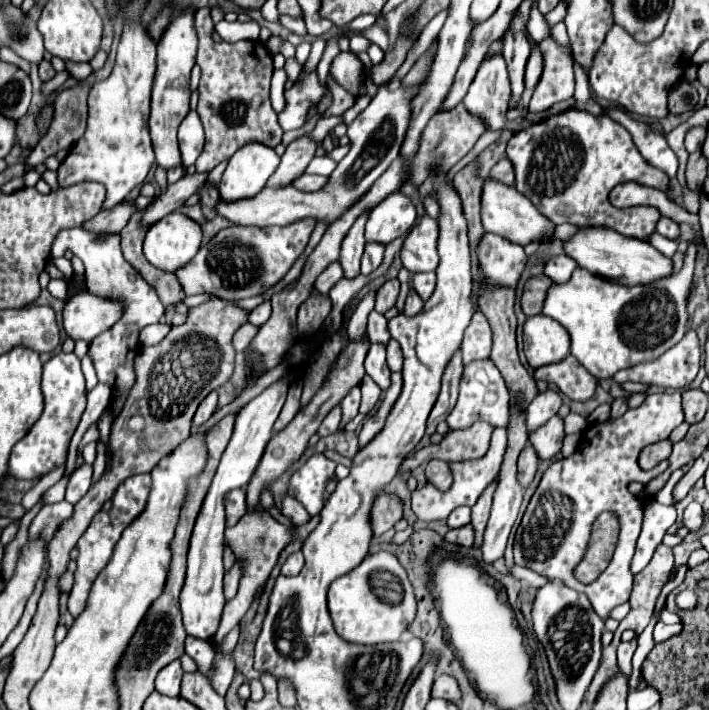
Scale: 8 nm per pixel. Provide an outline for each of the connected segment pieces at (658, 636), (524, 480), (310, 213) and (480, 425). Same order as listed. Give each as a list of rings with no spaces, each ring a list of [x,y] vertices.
[[[658,621],[656,627],[654,627],[654,643],[662,643],[662,641],[674,637],[680,631],[682,631],[682,625],[680,623],[678,625],[664,625],[662,621]]]
[[[526,445],[518,457],[518,481],[526,489],[530,481],[534,479],[534,473],[538,469],[538,453],[532,445]]]
[[[424,79],[414,87],[400,87],[398,91],[378,89],[370,105],[348,125],[350,151],[338,163],[336,171],[330,175],[328,185],[316,193],[298,191],[292,185],[286,187],[264,187],[256,197],[242,199],[238,203],[216,203],[216,213],[222,217],[232,217],[238,225],[288,225],[304,217],[316,217],[318,221],[336,221],[344,211],[348,211],[370,187],[372,183],[390,167],[390,163],[400,155],[402,139],[406,137],[406,127],[410,123],[410,99],[418,95]]]
[[[478,421],[468,429],[450,431],[438,445],[422,447],[420,451],[406,457],[400,465],[400,471],[412,471],[430,459],[442,461],[468,461],[480,459],[488,451],[488,423]]]

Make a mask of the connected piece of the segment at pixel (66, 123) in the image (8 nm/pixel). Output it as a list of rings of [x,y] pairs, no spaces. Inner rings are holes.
[[[78,85],[66,91],[60,91],[54,101],[54,117],[48,127],[48,133],[38,141],[34,151],[28,155],[24,165],[40,165],[46,157],[56,155],[62,149],[70,149],[86,131],[88,119],[88,97],[90,87]]]

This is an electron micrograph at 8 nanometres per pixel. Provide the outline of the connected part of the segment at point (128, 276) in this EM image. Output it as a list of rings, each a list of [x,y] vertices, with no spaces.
[[[72,227],[72,229],[60,231],[52,243],[52,257],[62,257],[64,251],[70,251],[82,259],[86,267],[86,279],[90,285],[88,289],[90,293],[102,295],[102,297],[120,297],[126,307],[122,319],[90,343],[90,355],[92,355],[92,361],[98,373],[98,381],[114,387],[112,405],[114,405],[114,415],[118,415],[118,411],[122,409],[122,403],[126,401],[130,387],[134,385],[134,357],[138,353],[138,335],[146,325],[158,323],[166,307],[158,299],[158,293],[154,291],[154,287],[148,285],[140,277],[140,273],[120,253],[120,235],[116,233],[98,235],[98,233],[86,231],[84,227]]]

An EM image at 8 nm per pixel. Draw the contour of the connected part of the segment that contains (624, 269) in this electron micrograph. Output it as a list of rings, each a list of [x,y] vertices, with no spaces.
[[[584,227],[576,231],[568,241],[564,241],[564,253],[570,255],[582,269],[588,269],[594,275],[622,285],[650,283],[672,273],[672,261],[656,251],[652,245],[632,237],[624,237],[606,227]]]

